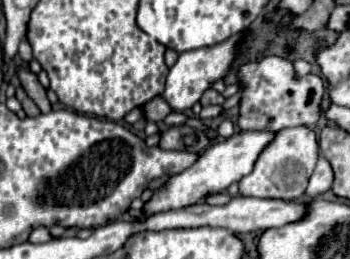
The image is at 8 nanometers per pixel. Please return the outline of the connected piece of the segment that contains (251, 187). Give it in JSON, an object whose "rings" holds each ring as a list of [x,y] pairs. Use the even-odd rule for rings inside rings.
{"rings":[[[293,126],[275,132],[273,140],[261,150],[253,172],[239,180],[239,194],[241,196],[255,196],[255,198],[279,198],[279,200],[297,200],[305,194],[305,186],[313,174],[317,164],[319,146],[317,136],[307,126]]]}

